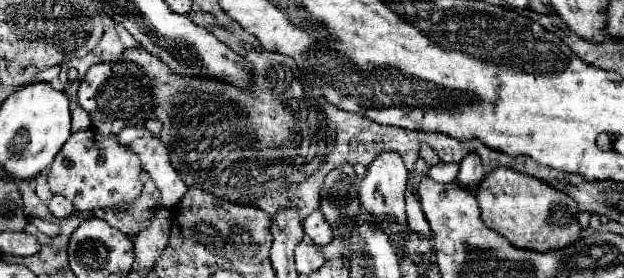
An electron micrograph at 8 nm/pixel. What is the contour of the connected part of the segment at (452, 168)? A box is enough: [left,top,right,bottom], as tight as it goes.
[427,163,459,183]

